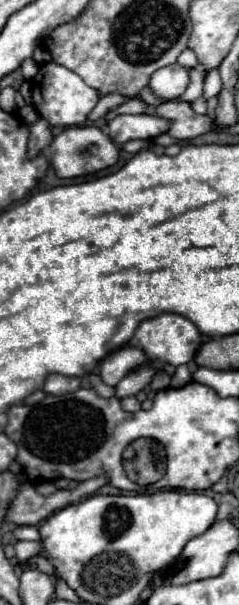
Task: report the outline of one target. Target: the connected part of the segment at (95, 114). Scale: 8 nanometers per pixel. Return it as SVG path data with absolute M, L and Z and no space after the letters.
M109 93L109 95L105 95L105 97L101 97L101 101L97 103L97 107L91 111L88 116L90 121L96 121L99 117L105 117L109 111L113 111L113 109L117 109L121 103L125 103L129 97L125 97L125 95L117 95L117 93Z

